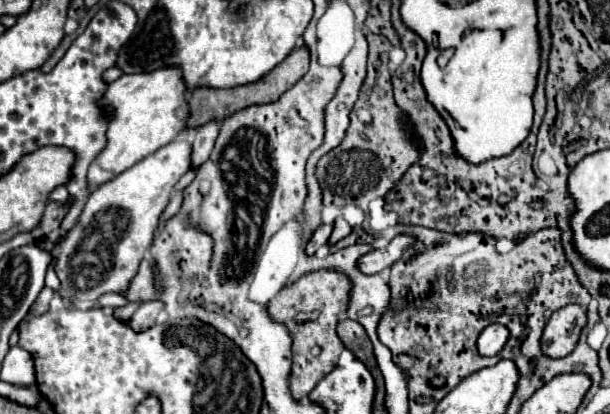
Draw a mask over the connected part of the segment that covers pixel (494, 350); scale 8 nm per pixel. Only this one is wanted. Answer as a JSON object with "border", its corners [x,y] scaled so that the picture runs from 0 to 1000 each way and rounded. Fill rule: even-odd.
{"border":[[[818,783],[798,787],[782,816],[782,845],[789,860],[811,860],[831,826],[831,792]]]}

